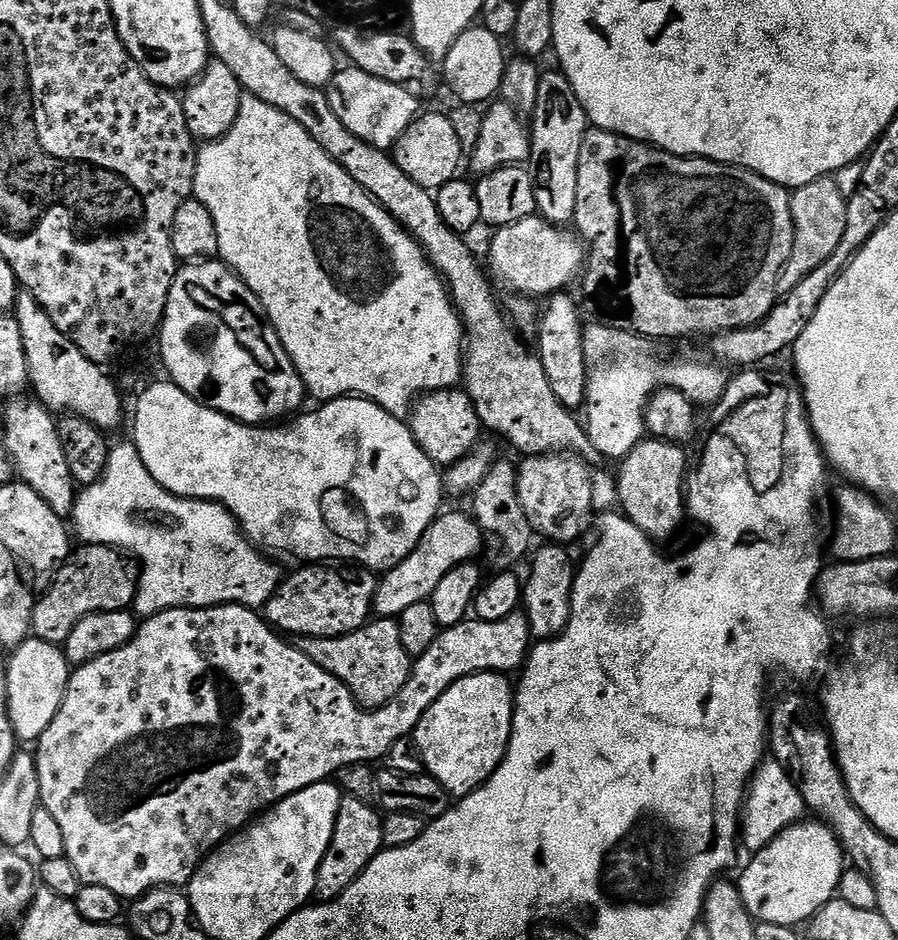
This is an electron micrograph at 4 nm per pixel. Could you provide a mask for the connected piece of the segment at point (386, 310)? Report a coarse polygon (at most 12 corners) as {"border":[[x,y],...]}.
{"border":[[240,98],[195,199],[316,402],[464,374],[420,243]]}

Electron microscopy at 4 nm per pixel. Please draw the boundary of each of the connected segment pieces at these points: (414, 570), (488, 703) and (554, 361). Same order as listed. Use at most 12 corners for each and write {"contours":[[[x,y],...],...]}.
{"contours":[[[467,511],[436,517],[405,560],[379,577],[377,617],[431,601],[445,573],[475,561],[482,533]],[[479,672],[422,714],[427,775],[481,788],[512,737],[514,684]],[[561,290],[543,301],[538,355],[562,406],[585,407],[585,325]]]}

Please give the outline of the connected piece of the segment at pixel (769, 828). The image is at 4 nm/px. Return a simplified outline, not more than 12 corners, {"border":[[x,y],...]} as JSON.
{"border":[[765,758],[748,782],[742,844],[755,854],[805,819],[798,786]]}

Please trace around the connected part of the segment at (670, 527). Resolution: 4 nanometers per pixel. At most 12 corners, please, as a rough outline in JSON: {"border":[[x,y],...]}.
{"border":[[639,440],[619,461],[627,523],[668,540],[686,520],[688,456]]}

